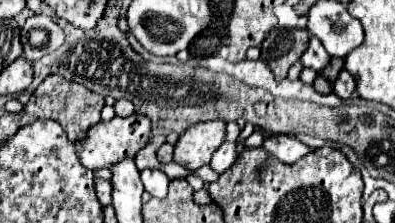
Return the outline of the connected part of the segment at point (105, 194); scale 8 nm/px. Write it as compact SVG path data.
M95 179L95 191L97 191L97 199L103 207L111 203L111 183L109 181Z

